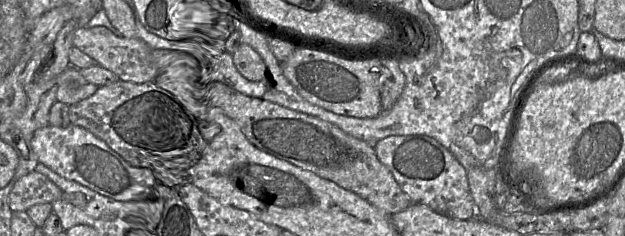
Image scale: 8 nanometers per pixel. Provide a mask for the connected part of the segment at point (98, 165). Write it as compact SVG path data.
M49 124L40 128L33 134L31 147L39 163L47 166L60 176L78 182L106 197L114 199L134 198L147 193L154 186L152 179L133 165L123 154L116 152L105 141L77 125L57 127Z

